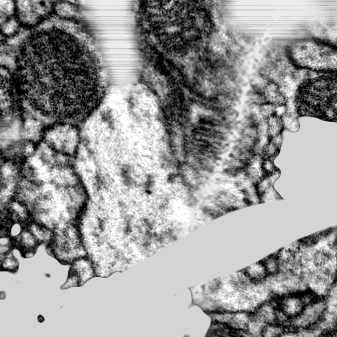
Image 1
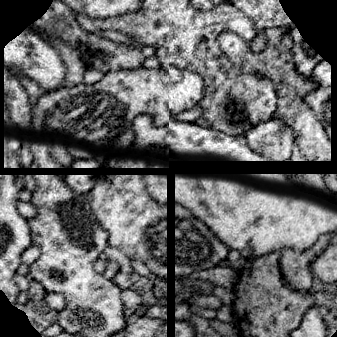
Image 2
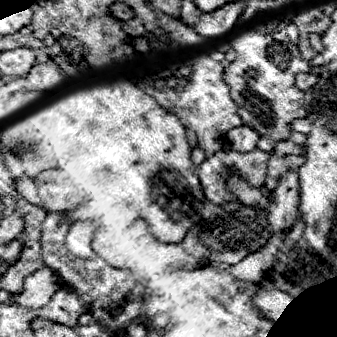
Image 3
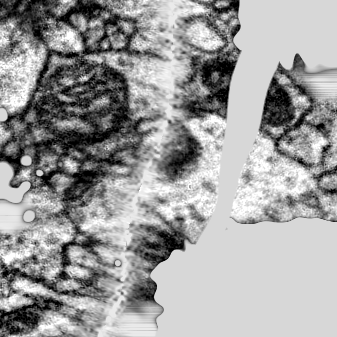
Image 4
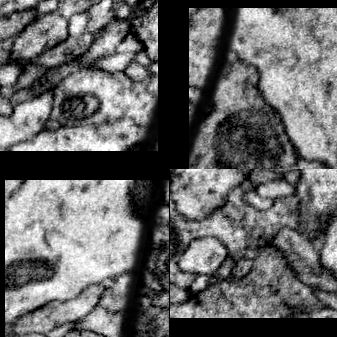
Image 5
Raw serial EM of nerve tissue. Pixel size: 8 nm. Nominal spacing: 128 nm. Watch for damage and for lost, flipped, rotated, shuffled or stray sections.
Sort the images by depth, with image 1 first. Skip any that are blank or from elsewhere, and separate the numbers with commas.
1, 3, 2, 4, 5

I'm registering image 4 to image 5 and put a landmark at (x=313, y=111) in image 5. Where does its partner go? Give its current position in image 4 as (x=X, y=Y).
(x=13, y=73)

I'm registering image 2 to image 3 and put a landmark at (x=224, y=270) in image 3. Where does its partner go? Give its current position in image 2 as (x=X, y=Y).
(x=85, y=83)

